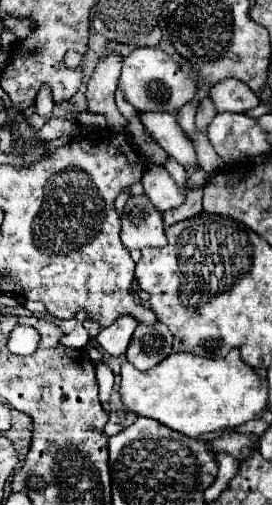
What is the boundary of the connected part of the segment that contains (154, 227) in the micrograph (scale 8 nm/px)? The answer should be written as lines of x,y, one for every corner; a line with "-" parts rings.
145,194
129,196
121,216
121,240
129,250
141,250
147,246
165,246
165,228
161,212
151,206

